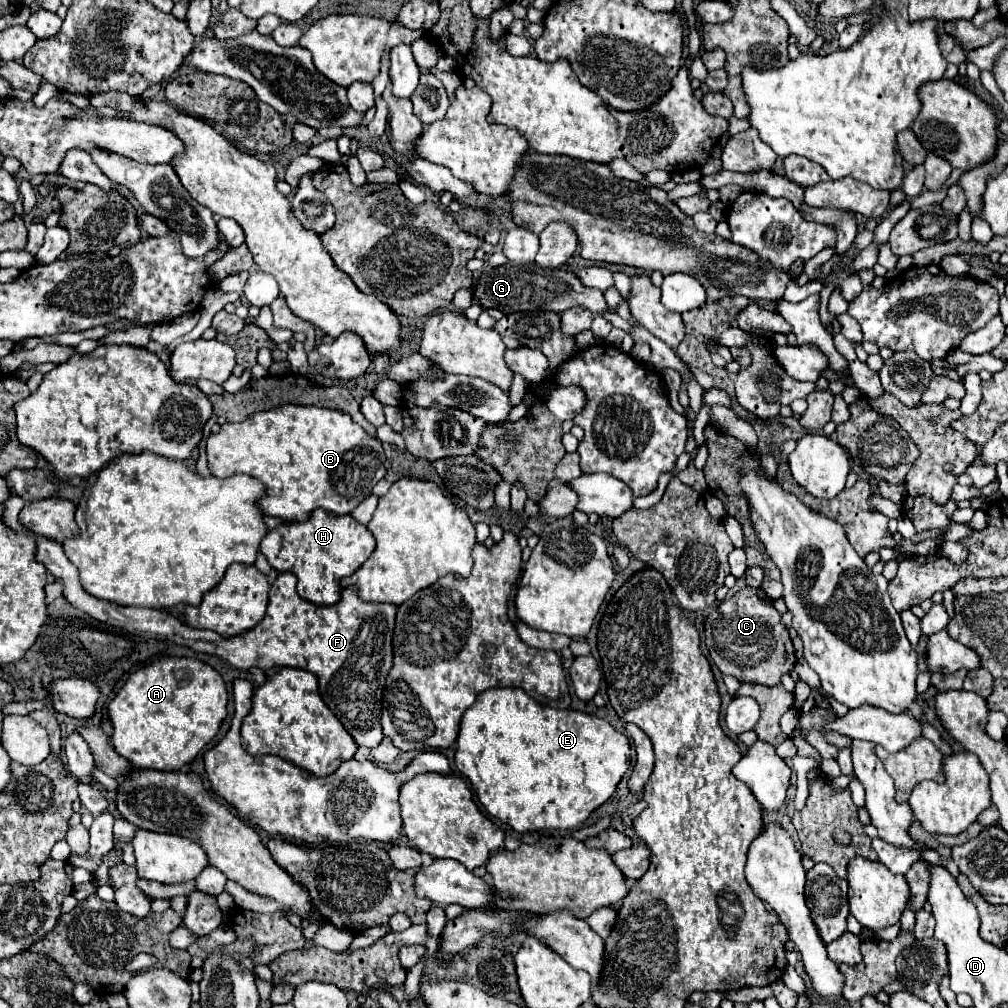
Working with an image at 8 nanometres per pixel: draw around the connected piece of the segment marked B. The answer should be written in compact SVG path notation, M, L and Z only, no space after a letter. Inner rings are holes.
M285 403L285 405L279 405L275 409L255 413L249 419L245 419L243 423L225 423L225 425L221 425L221 431L217 435L211 435L207 439L205 451L207 451L209 471L215 477L227 477L227 475L235 475L235 473L245 473L245 475L257 477L261 483L265 483L267 495L259 503L261 509L267 515L281 517L285 521L307 521L315 509L325 509L327 513L333 513L333 515L347 515L347 513L351 513L357 507L357 503L361 503L371 493L371 489L375 487L375 483L385 477L385 453L383 453L381 441L375 439L375 437L371 437L365 429L361 429L347 413L337 411L337 409L319 409L319 407L313 407L313 405L289 405L289 403Z

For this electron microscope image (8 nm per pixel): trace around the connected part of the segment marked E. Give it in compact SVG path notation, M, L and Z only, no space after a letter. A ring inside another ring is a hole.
M489 689L477 695L461 719L455 765L469 779L485 811L517 833L539 829L577 829L617 789L629 769L631 743L605 719L573 709L551 709L533 703L521 689Z

